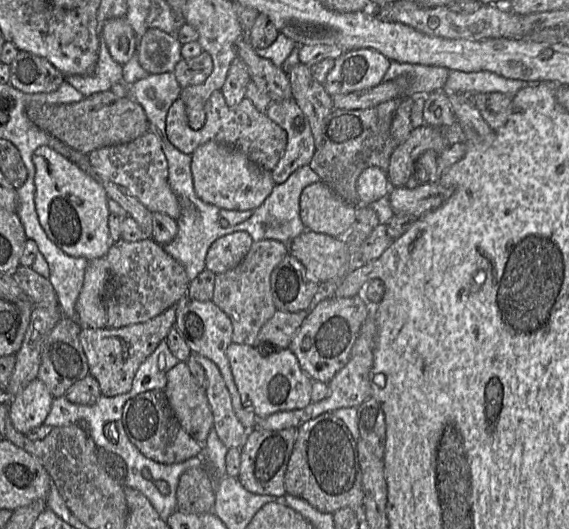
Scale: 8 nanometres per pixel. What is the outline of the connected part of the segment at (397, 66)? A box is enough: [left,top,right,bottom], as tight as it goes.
[383,61,450,96]

